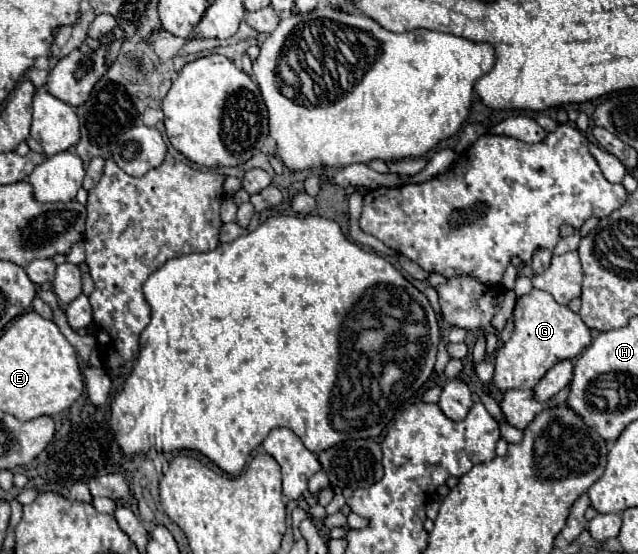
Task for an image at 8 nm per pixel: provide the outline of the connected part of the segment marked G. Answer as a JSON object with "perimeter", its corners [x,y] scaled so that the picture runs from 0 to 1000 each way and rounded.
{"perimeter":[[[835,522],[807,547],[807,594],[801,612],[779,630],[776,684],[773,691],[785,702],[835,702],[842,688],[882,648],[898,648],[917,634],[926,619],[926,594],[914,583],[908,565],[889,551],[876,551],[861,529]]]}

